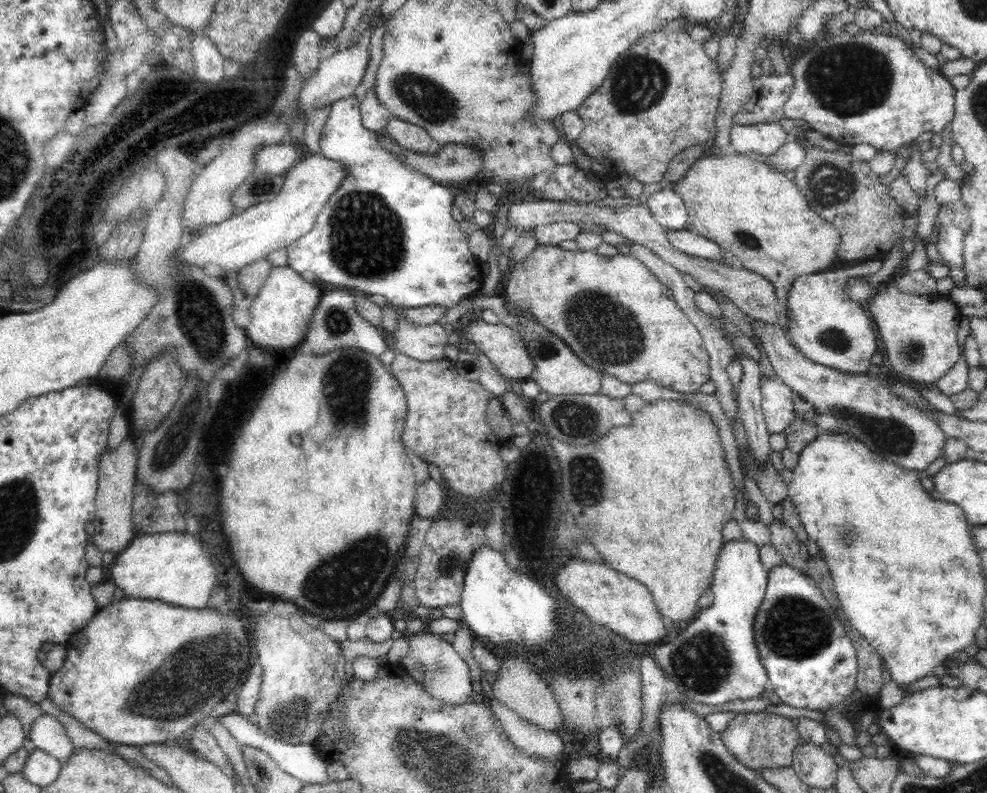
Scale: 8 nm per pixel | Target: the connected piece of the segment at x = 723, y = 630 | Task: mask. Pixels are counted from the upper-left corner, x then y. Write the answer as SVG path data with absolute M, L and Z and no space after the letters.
M753 538L722 544L711 583L713 604L703 608L694 621L672 642L658 646L654 661L675 690L687 699L720 706L731 700L750 700L764 692L768 677L754 643L754 616L767 589L768 575Z

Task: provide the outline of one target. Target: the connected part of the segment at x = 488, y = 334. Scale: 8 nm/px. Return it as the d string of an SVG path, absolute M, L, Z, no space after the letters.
M483 319L473 321L467 326L466 336L477 350L487 356L496 370L507 380L524 380L531 376L535 364L528 354L521 336L503 323L486 323Z

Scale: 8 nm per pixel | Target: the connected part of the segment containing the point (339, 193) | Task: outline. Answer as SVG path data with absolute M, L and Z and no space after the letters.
M356 97L344 98L344 100L338 100L330 105L330 116L328 116L328 120L326 120L326 124L324 124L324 128L320 132L320 154L328 157L328 159L332 159L332 161L340 161L346 167L346 176L340 182L338 190L330 196L328 202L324 205L320 214L318 214L311 232L304 234L304 236L286 247L288 253L287 264L290 265L290 268L296 269L296 272L301 275L318 278L324 280L324 282L330 282L330 284L337 287L343 288L347 286L349 289L357 288L365 292L368 296L380 294L380 296L386 297L389 304L394 304L404 309L435 305L450 310L450 308L454 308L454 306L460 304L462 300L468 300L468 298L473 298L477 295L480 288L484 286L482 282L485 276L480 269L481 262L474 257L470 249L470 237L460 229L458 222L454 221L454 218L450 215L453 201L450 186L434 182L421 172L414 170L410 166L406 166L396 155L381 147L378 137L382 133L364 128L361 119L361 102Z

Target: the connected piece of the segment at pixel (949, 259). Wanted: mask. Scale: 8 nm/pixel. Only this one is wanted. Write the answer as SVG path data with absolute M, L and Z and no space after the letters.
M940 206L935 217L935 227L939 229L937 246L941 260L950 267L964 266L963 240L966 232L954 222L955 214L948 206Z

